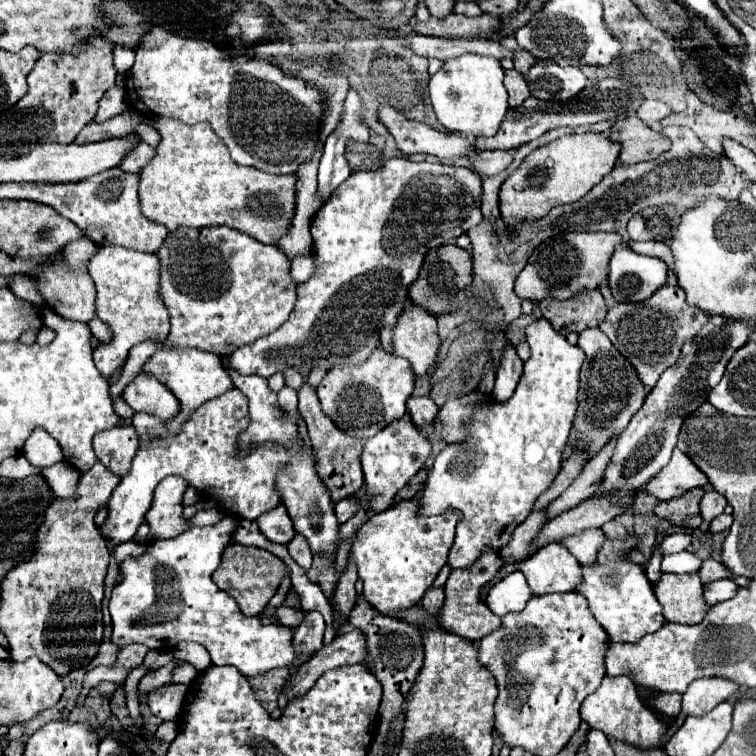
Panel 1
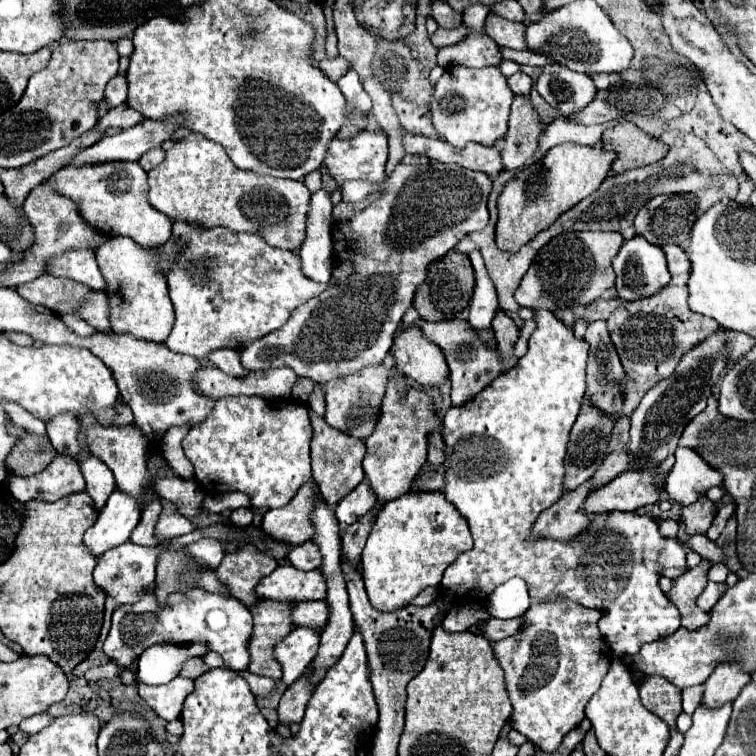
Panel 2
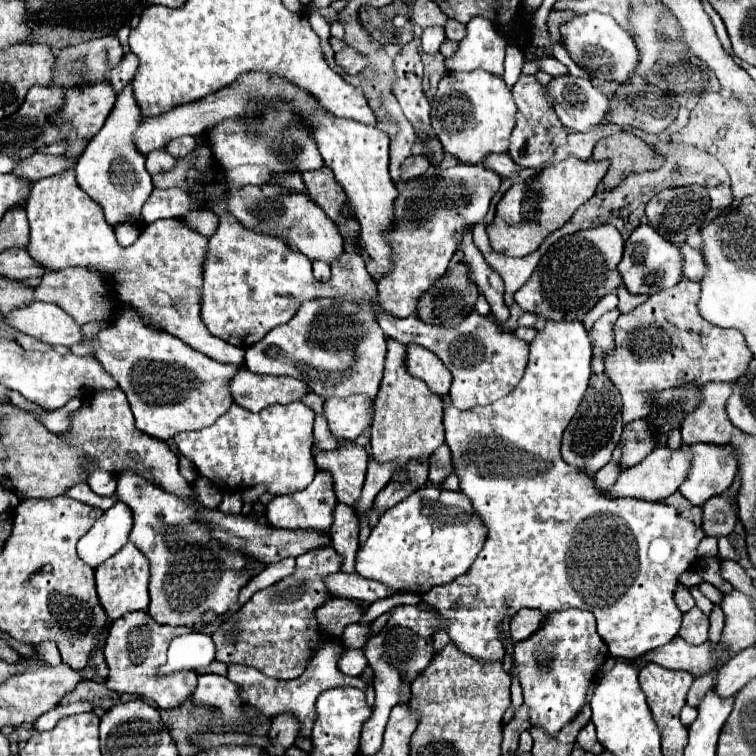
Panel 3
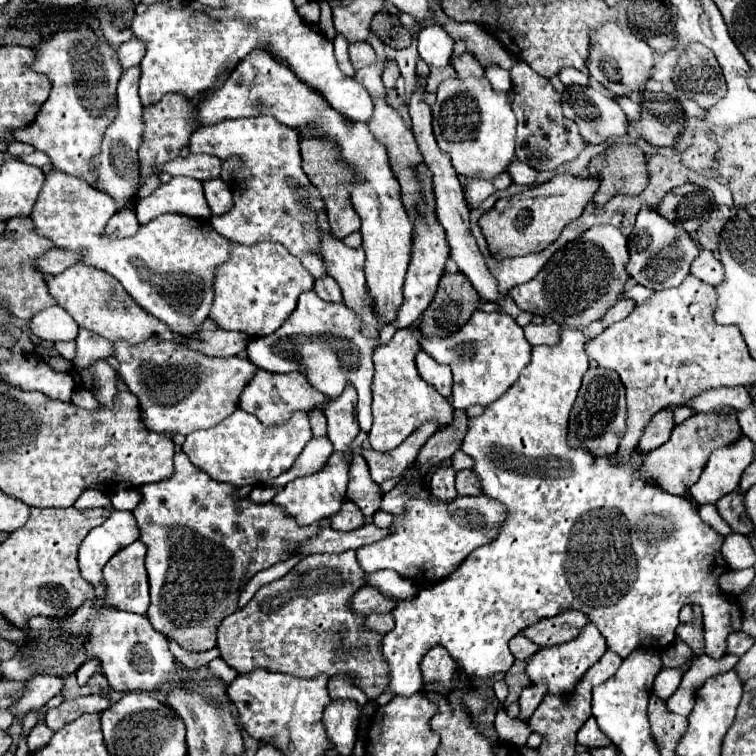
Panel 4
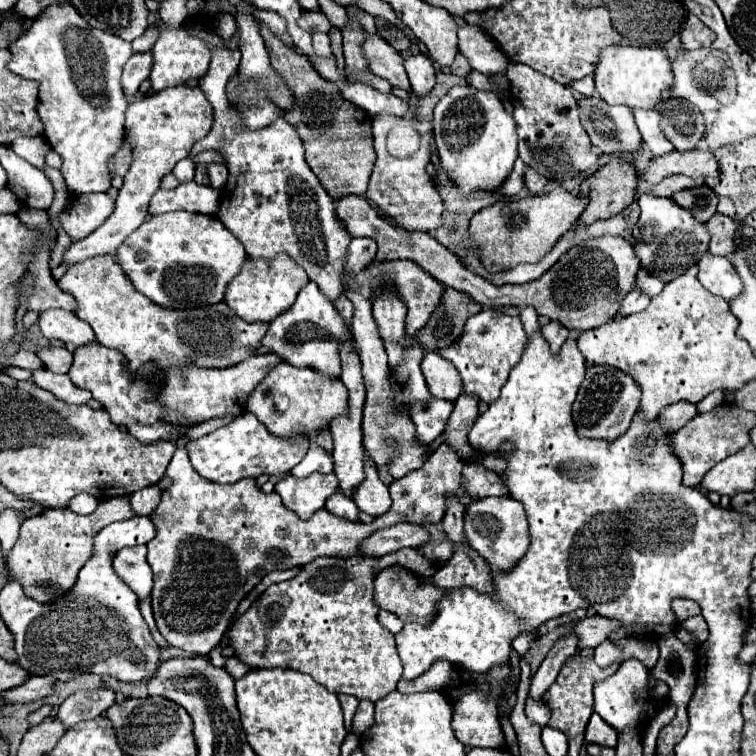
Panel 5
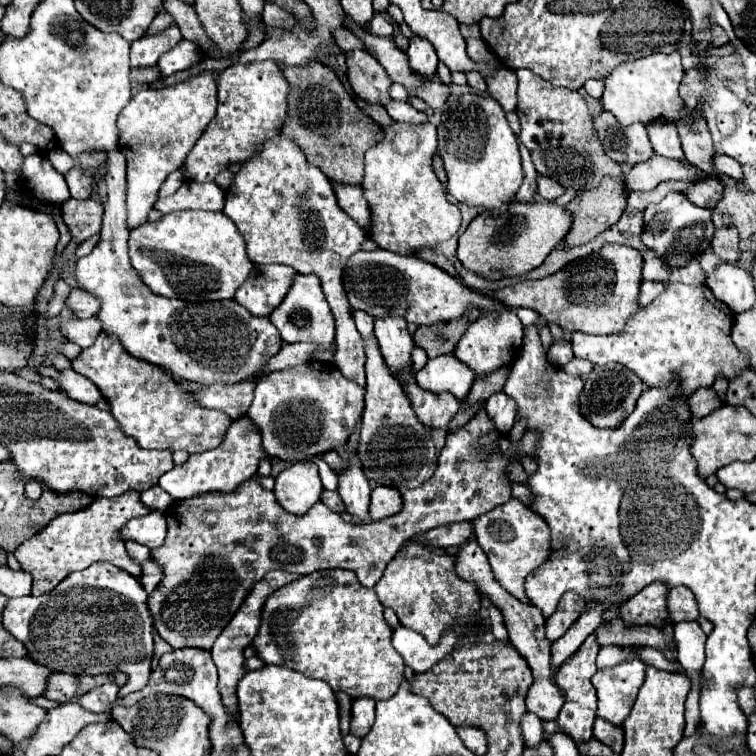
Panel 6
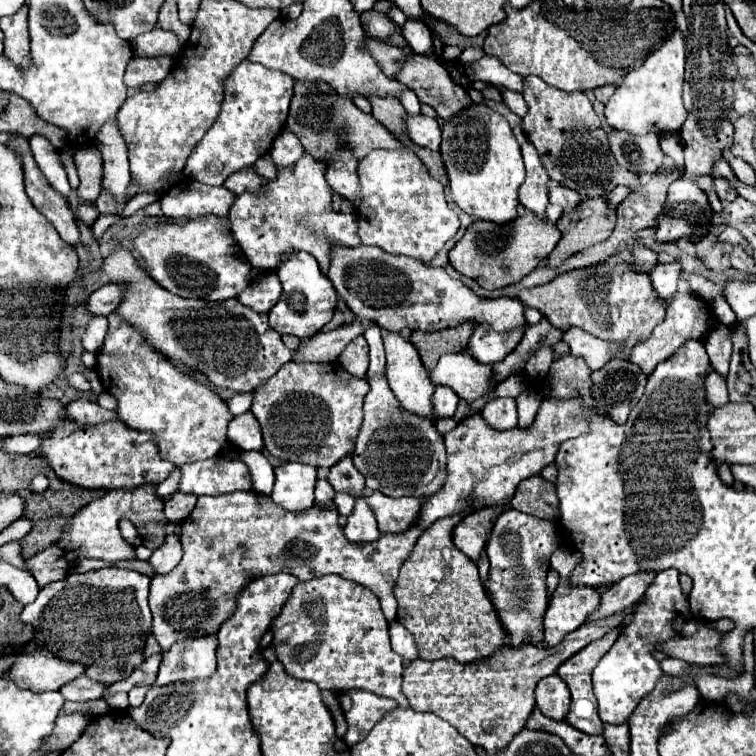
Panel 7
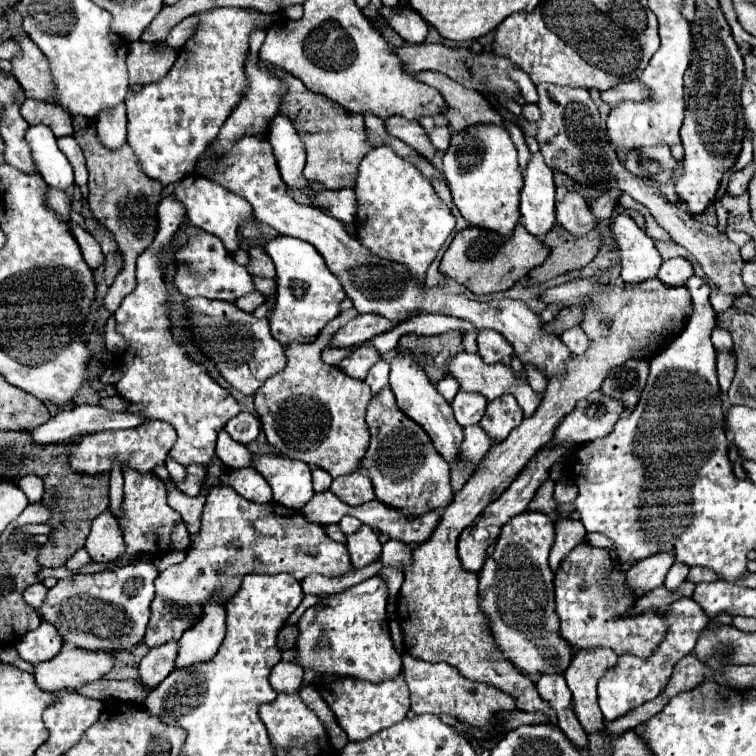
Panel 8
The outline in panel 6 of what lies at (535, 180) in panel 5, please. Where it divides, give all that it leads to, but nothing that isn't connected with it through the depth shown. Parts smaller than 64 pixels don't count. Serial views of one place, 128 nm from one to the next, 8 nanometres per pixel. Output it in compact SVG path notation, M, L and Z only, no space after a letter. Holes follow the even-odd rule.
M540 176L540 180L538 180L538 194L544 200L548 200L548 202L556 202L564 194L564 188L556 180Z

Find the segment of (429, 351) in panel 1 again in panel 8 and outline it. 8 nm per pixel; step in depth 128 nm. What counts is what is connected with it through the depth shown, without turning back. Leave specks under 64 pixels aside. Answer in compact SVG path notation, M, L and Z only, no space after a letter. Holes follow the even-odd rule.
M460 352L460 356L454 356L448 364L450 368L450 374L456 376L456 380L460 382L460 390L464 392L478 392L482 396L486 396L486 400L492 400L492 398L498 398L502 394L512 394L516 396L518 404L523 411L523 416L530 416L532 412L536 412L538 404L540 404L540 398L536 396L536 392L530 388L528 380L526 380L526 370L522 368L520 374L516 374L510 366L498 362L498 364L486 364L480 354L468 354L468 352Z

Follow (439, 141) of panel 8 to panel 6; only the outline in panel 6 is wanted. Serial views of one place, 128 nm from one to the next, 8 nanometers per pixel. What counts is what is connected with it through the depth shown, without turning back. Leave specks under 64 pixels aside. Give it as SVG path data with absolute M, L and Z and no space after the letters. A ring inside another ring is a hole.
M392 100L386 106L386 110L388 110L388 114L392 116L394 122L408 122L408 124L426 124L428 122L428 116L424 112L418 112L416 108L412 108L406 102Z

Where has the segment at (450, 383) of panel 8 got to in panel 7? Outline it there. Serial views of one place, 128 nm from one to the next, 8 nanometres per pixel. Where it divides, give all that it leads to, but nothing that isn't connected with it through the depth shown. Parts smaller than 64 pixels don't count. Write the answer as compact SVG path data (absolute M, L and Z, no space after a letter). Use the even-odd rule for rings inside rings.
M436 386L434 392L434 412L438 418L448 418L448 386Z

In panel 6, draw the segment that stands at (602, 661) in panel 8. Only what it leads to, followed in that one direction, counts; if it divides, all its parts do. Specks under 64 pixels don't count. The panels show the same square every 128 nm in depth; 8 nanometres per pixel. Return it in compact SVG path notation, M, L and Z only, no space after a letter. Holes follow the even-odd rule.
M590 634L584 640L584 644L576 650L576 654L566 664L562 664L560 670L556 672L556 684L566 692L566 702L564 702L556 722L576 742L586 742L592 738L593 725L597 717L597 695L594 692L594 686L592 686L590 678L596 672L596 654L598 654L598 650L600 650L600 644L598 644L596 636Z

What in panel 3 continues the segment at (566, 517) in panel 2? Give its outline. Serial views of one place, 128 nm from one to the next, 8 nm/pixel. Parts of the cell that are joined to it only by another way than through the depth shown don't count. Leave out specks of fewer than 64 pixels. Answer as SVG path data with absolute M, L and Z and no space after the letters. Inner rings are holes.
M618 444L616 450L614 450L614 456L610 460L610 464L606 464L600 472L596 472L594 480L596 480L596 486L600 490L608 490L608 488L612 488L612 484L616 484L616 480L618 480L618 476L622 472L622 468L620 468L620 456L622 456L622 446Z

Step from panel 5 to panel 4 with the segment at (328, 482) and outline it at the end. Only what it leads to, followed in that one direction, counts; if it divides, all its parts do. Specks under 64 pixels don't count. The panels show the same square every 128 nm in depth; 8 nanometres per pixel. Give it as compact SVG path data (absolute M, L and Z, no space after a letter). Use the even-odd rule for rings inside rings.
M334 452L330 462L326 464L326 468L322 472L316 472L314 476L308 476L308 478L296 478L296 480L288 482L282 490L278 490L278 494L274 496L272 502L286 508L288 514L298 520L298 524L308 526L316 520L330 518L338 512L338 508L344 500L346 484L348 484L348 462L342 454Z

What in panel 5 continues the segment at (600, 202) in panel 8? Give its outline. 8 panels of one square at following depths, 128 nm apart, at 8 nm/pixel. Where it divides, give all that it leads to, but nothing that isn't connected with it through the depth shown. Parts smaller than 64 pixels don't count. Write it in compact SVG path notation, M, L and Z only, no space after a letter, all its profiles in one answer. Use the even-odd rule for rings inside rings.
M670 152L658 158L652 158L648 162L648 168L638 174L648 182L648 184L658 184L666 176L672 174L684 174L690 176L692 180L702 180L704 176L720 176L720 166L718 160L712 152Z

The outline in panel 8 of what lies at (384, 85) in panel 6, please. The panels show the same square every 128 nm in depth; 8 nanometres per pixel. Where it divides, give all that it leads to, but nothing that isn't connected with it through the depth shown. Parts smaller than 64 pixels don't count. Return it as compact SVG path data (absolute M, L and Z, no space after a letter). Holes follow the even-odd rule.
M392 116L392 120L386 120L386 128L388 128L390 136L406 142L408 146L412 146L426 160L434 162L434 158L438 156L438 150L430 142L426 130L416 120L412 122L412 120L402 120L398 116Z

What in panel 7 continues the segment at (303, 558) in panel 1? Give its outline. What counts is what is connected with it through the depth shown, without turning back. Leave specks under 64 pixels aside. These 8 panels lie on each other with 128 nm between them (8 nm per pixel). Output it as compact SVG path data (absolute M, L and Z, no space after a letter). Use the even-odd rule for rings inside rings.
M320 576L316 580L300 582L288 600L288 604L282 608L280 616L272 624L274 640L278 660L284 664L286 672L294 678L304 678L310 682L316 682L320 690L332 690L332 692L344 692L344 690L370 690L380 696L394 698L400 707L407 708L410 704L402 690L402 658L390 648L388 638L388 622L382 614L378 596L356 582L344 580L340 576Z

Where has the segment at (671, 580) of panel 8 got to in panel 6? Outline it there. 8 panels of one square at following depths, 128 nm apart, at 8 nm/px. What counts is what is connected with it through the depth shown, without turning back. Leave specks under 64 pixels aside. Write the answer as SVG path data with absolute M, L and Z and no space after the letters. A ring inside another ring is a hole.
M656 580L654 584L646 586L636 596L632 596L632 600L622 604L620 617L627 626L651 625L661 628L672 624L668 612L668 592L668 584ZM628 658L618 666L598 670L592 684L598 694L598 716L610 724L622 724L644 684L646 664L640 658Z

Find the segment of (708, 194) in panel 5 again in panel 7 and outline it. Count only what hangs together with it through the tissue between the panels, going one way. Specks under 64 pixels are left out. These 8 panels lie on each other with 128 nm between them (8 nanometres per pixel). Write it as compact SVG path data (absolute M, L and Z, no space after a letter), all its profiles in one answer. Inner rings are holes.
M714 178L714 188L716 188L716 194L718 194L718 198L722 202L724 200L734 200L738 196L738 192L732 186L732 182L726 180L726 178Z

